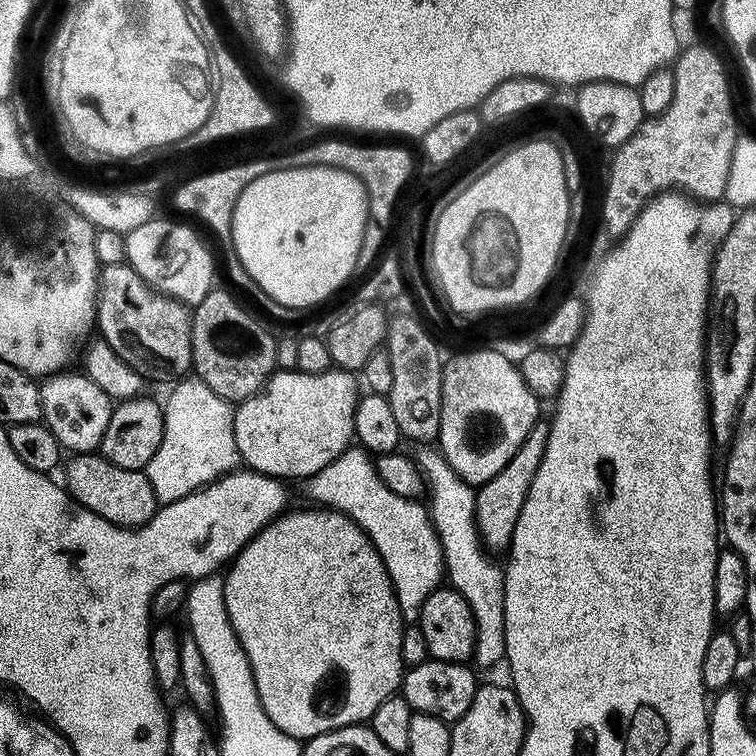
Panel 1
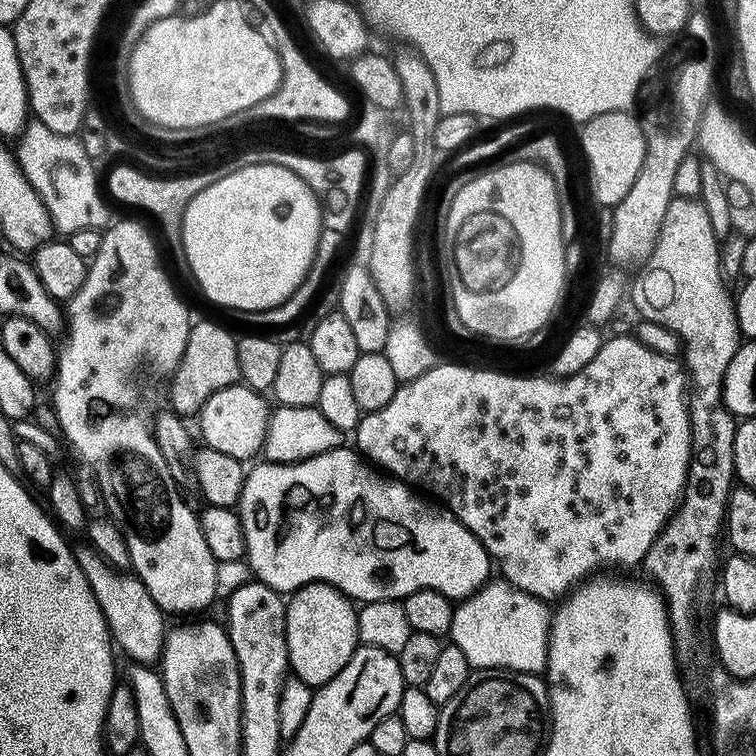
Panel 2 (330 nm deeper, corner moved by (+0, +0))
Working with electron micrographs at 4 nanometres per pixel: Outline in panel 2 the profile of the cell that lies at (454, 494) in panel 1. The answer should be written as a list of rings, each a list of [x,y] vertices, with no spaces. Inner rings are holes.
[[[493,579],[473,596],[455,605],[451,643],[466,654],[466,662],[476,670],[503,668],[510,672],[543,673],[548,667],[548,608],[545,601],[518,590],[507,580]]]

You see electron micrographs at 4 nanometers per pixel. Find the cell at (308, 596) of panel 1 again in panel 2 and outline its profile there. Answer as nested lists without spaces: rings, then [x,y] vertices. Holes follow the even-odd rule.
[[[308,584],[304,588],[291,593],[287,601],[286,610],[286,642],[288,643],[288,663],[294,676],[297,676],[304,684],[309,684],[309,689],[315,690],[320,685],[330,682],[346,662],[355,654],[360,635],[358,634],[358,622],[356,621],[357,609],[353,601],[344,593],[339,592],[329,584]]]

